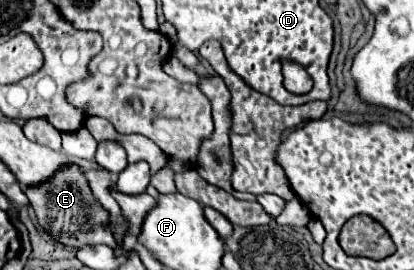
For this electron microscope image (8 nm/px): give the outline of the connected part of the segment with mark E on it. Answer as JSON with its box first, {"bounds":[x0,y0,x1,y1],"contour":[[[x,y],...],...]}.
{"bounds":[25,164,113,248],"contour":[[[65,164],[55,172],[53,178],[35,186],[27,186],[25,196],[35,210],[39,226],[53,240],[73,248],[95,244],[107,244],[113,248],[113,232],[109,230],[107,214],[103,212],[103,206],[97,202],[97,198],[91,194],[91,188],[85,180],[85,170],[81,166]]]}

